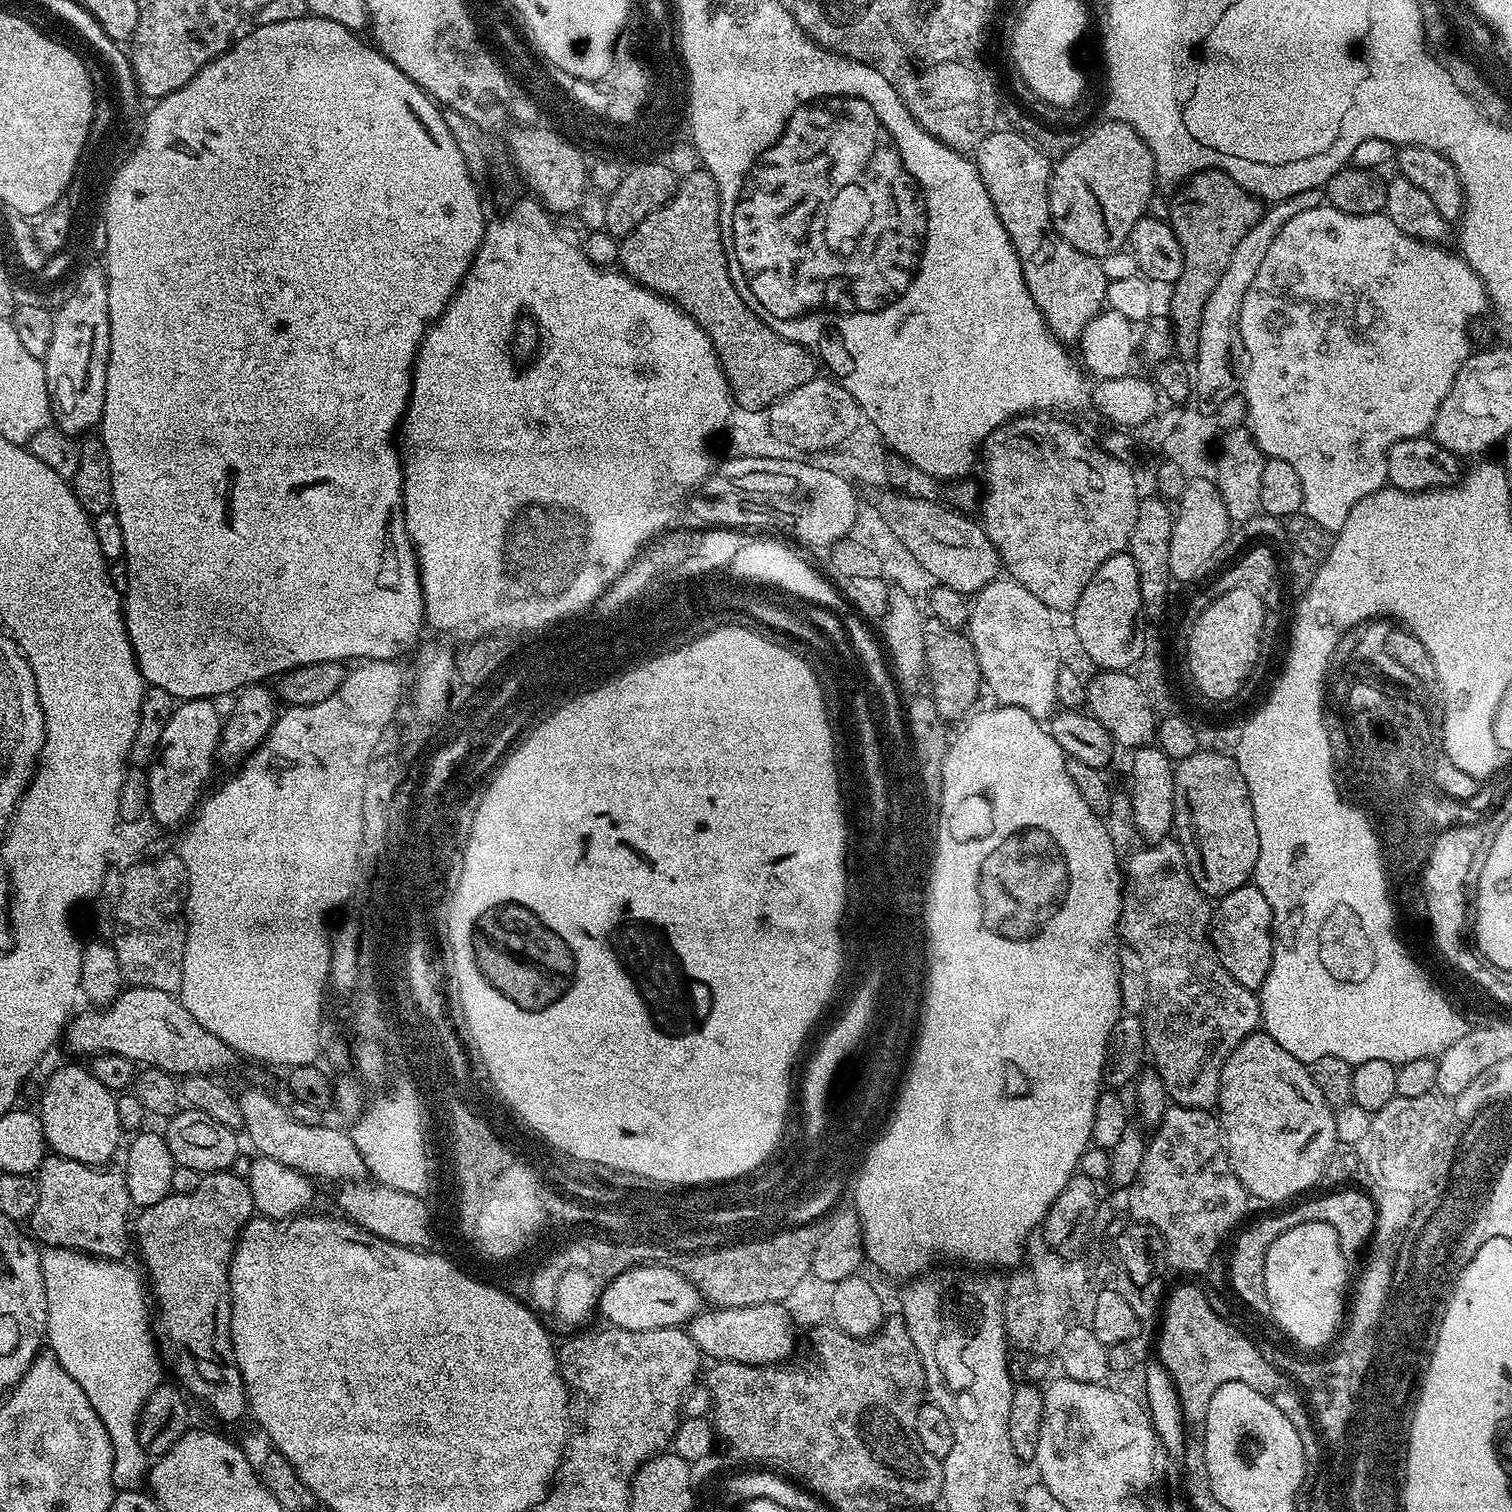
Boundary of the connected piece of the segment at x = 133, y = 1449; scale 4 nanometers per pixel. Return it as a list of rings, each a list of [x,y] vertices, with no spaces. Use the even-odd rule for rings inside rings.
[[[45,1247],[40,1253],[40,1265],[42,1266],[42,1282],[46,1286],[46,1314],[48,1315],[48,1330],[46,1333],[47,1347],[54,1350],[62,1370],[82,1386],[86,1393],[86,1398],[90,1398],[90,1406],[94,1406],[94,1414],[102,1418],[102,1426],[106,1426],[106,1434],[110,1436],[110,1446],[112,1447],[112,1486],[116,1492],[134,1492],[143,1489],[146,1484],[146,1477],[150,1471],[150,1456],[139,1444],[138,1430],[140,1414],[144,1404],[150,1398],[154,1389],[162,1384],[160,1378],[160,1360],[156,1357],[156,1344],[152,1341],[152,1328],[148,1325],[148,1308],[144,1305],[144,1288],[140,1285],[140,1280],[136,1277],[136,1272],[132,1268],[127,1268],[120,1260],[101,1260],[94,1256],[89,1256],[87,1252],[75,1252],[69,1248],[49,1248]]]

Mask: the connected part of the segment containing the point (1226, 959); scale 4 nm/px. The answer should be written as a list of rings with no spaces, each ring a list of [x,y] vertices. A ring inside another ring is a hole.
[[[1249,882],[1238,890],[1219,897],[1217,904],[1220,905],[1212,908],[1212,918],[1208,926],[1216,956],[1239,984],[1258,990],[1262,982],[1266,982],[1266,974],[1272,965],[1274,933],[1270,902],[1266,902],[1262,890],[1258,890],[1255,883]]]

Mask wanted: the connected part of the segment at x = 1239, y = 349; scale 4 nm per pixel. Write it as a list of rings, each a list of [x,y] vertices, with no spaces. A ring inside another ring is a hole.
[[[1315,188],[1314,190],[1301,190],[1298,194],[1290,194],[1290,198],[1282,198],[1271,205],[1272,208],[1261,215],[1260,221],[1246,234],[1242,234],[1242,242],[1234,246],[1230,253],[1230,262],[1226,270],[1222,270],[1222,278],[1218,278],[1218,286],[1210,290],[1210,298],[1206,298],[1206,306],[1202,306],[1202,318],[1200,319],[1200,329],[1196,339],[1196,350],[1194,359],[1196,359],[1196,368],[1194,364],[1194,375],[1192,378],[1191,399],[1198,404],[1202,414],[1212,416],[1226,398],[1237,395],[1242,388],[1242,369],[1245,367],[1244,347],[1242,346],[1242,330],[1240,329],[1240,315],[1242,314],[1242,298],[1246,298],[1246,290],[1250,290],[1250,282],[1254,282],[1254,277],[1258,274],[1258,266],[1262,263],[1262,258],[1266,258],[1266,250],[1270,250],[1270,242],[1278,238],[1278,230],[1294,218],[1294,214],[1302,214],[1302,210],[1314,210],[1319,204],[1325,203],[1326,192],[1324,188]]]

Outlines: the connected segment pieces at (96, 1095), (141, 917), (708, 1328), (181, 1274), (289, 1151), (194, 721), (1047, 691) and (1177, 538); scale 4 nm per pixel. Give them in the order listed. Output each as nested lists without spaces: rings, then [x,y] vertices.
[[[68,1064],[65,1068],[60,1068],[44,1084],[44,1089],[40,1092],[40,1108],[38,1115],[42,1122],[44,1131],[44,1143],[57,1156],[65,1156],[74,1162],[91,1164],[93,1166],[104,1166],[116,1152],[116,1147],[120,1144],[122,1129],[118,1122],[118,1106],[116,1096],[87,1067],[79,1068],[76,1064]]]
[[[154,858],[144,861],[144,868],[136,868],[132,876],[128,876],[128,892],[123,892],[124,900],[117,898],[120,905],[120,936],[111,945],[114,951],[120,948],[118,966],[122,966],[125,981],[133,988],[153,988],[173,994],[179,993],[182,986],[182,962],[180,944],[186,946],[184,928],[180,928],[180,900],[188,893],[188,875],[182,858],[164,860]]]
[[[779,1304],[742,1305],[741,1308],[708,1306],[686,1325],[690,1338],[694,1338],[700,1353],[707,1359],[709,1356],[709,1361],[729,1360],[739,1364],[779,1365],[781,1362],[787,1361],[784,1359],[796,1348],[796,1330],[798,1328],[792,1316]]]
[[[225,1170],[223,1172],[209,1172],[203,1177],[198,1186],[198,1190],[194,1190],[194,1194],[178,1194],[172,1192],[162,1202],[158,1202],[154,1206],[143,1209],[140,1215],[140,1252],[144,1255],[144,1260],[148,1263],[148,1272],[152,1275],[152,1284],[156,1288],[160,1288],[160,1320],[164,1323],[164,1332],[173,1340],[176,1345],[172,1348],[172,1360],[176,1363],[176,1376],[179,1387],[183,1389],[189,1397],[197,1396],[214,1415],[226,1423],[232,1424],[235,1420],[240,1420],[246,1416],[248,1408],[248,1398],[244,1395],[244,1383],[240,1377],[240,1371],[236,1365],[234,1358],[234,1350],[232,1349],[232,1339],[230,1338],[230,1330],[224,1326],[220,1328],[220,1332],[216,1332],[216,1323],[221,1323],[222,1317],[226,1318],[232,1313],[231,1303],[226,1302],[228,1295],[228,1271],[230,1270],[230,1262],[232,1255],[236,1253],[236,1242],[240,1239],[240,1231],[244,1229],[244,1225],[252,1219],[254,1209],[252,1207],[252,1195],[248,1189],[248,1181],[243,1175],[235,1176],[235,1171]]]
[[[244,1088],[238,1092],[240,1113],[244,1119],[243,1131],[248,1131],[248,1140],[259,1155],[274,1158],[290,1170],[298,1170],[313,1181],[340,1180],[356,1182],[365,1175],[364,1159],[358,1154],[351,1135],[340,1128],[331,1128],[327,1123],[322,1126],[302,1126],[288,1113],[287,1107],[279,1104],[274,1097],[258,1088]]]
[[[212,700],[177,703],[166,730],[162,730],[160,746],[147,773],[153,807],[164,830],[174,827],[188,811],[191,813],[205,795],[204,783],[212,776],[212,763],[218,759],[220,747],[222,715],[214,705]]]
[[[1011,578],[991,580],[971,601],[969,628],[966,635],[971,640],[983,683],[997,696],[1001,705],[1026,710],[1036,720],[1047,721],[1057,711],[1056,687],[1058,670],[1062,667],[1060,652],[1056,649],[1056,636],[1052,633],[1053,613],[1026,586]]]
[[[1189,479],[1182,490],[1180,499],[1174,508],[1172,522],[1172,537],[1170,538],[1170,570],[1172,580],[1195,581],[1196,570],[1208,556],[1212,555],[1220,540],[1224,539],[1224,532],[1230,528],[1230,521],[1226,514],[1226,502],[1222,502],[1222,494],[1216,489],[1215,479]]]

